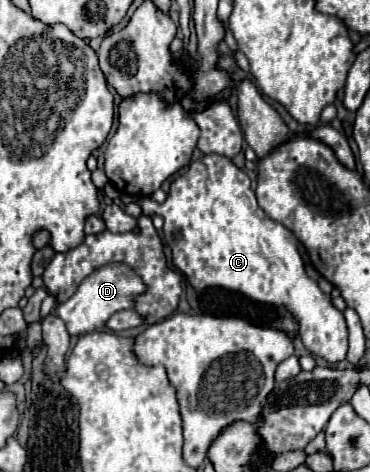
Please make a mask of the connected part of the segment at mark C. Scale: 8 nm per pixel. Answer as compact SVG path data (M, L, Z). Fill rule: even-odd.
M204 155L202 159L192 161L190 169L172 183L168 199L164 203L156 203L152 197L142 197L138 199L138 205L148 215L164 217L164 239L172 249L174 265L196 289L224 287L260 303L282 305L298 319L300 339L314 357L322 357L328 363L338 363L346 359L348 327L342 311L338 311L332 305L330 295L322 293L318 283L306 275L302 257L298 253L298 239L290 229L270 219L258 207L256 195L250 189L250 177L240 171L230 159L222 155Z

